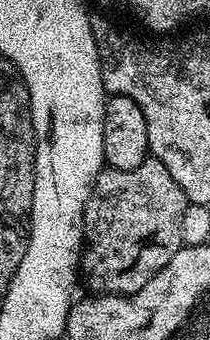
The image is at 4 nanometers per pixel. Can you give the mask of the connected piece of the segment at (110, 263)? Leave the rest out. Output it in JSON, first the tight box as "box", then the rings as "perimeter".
{"box":[82,156,188,294],"perimeter":[[[149,156],[142,164],[138,164],[138,168],[130,168],[129,170],[113,170],[111,168],[101,170],[100,175],[96,177],[96,183],[92,185],[92,194],[88,198],[88,203],[84,209],[84,240],[86,249],[82,254],[82,274],[83,277],[84,274],[88,277],[88,286],[92,289],[89,291],[99,292],[100,294],[133,294],[141,290],[162,268],[166,268],[166,264],[170,264],[172,257],[184,245],[182,218],[186,213],[188,205],[188,197],[182,192],[182,188],[178,188],[174,176],[170,176],[170,172],[166,172],[166,164],[162,164],[156,158]]]}

